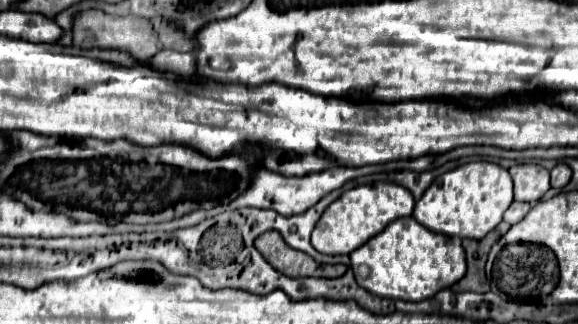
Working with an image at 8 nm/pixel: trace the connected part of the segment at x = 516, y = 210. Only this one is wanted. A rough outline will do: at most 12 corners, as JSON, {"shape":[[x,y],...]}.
{"shape":[[518,201],[506,209],[504,221],[510,225],[522,221],[530,209],[530,203]]}

